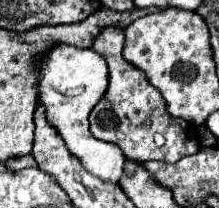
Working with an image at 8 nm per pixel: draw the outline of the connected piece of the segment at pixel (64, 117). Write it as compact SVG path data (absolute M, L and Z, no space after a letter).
M54 46L40 66L38 98L46 106L48 122L60 132L68 150L78 156L84 168L102 180L118 184L126 158L118 146L96 140L88 130L88 114L100 102L108 88L108 66L106 60L94 50L80 50L76 46Z

